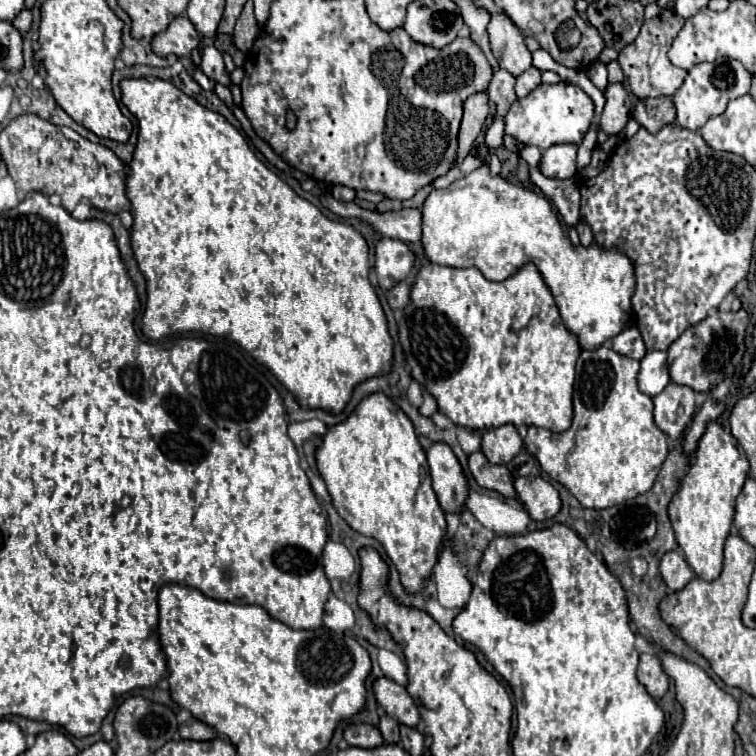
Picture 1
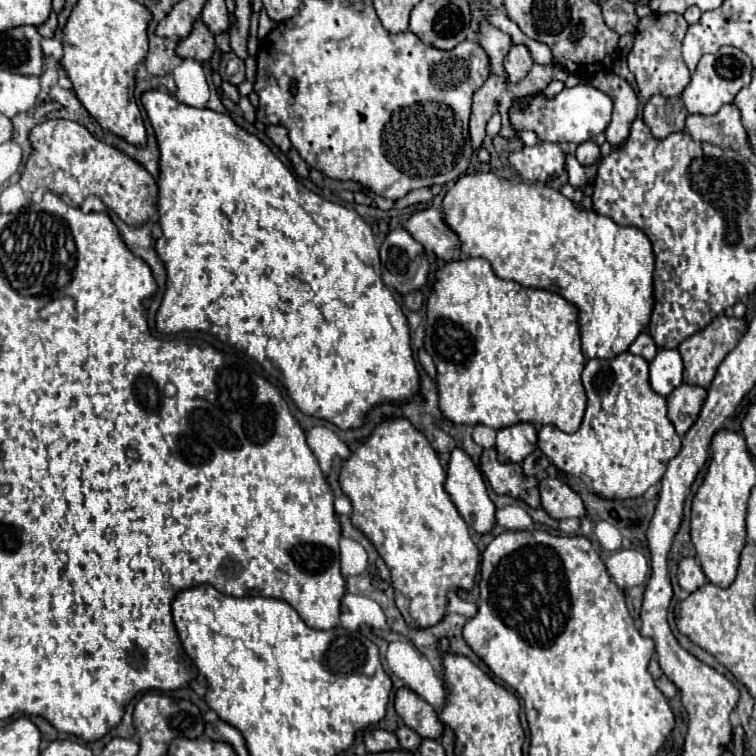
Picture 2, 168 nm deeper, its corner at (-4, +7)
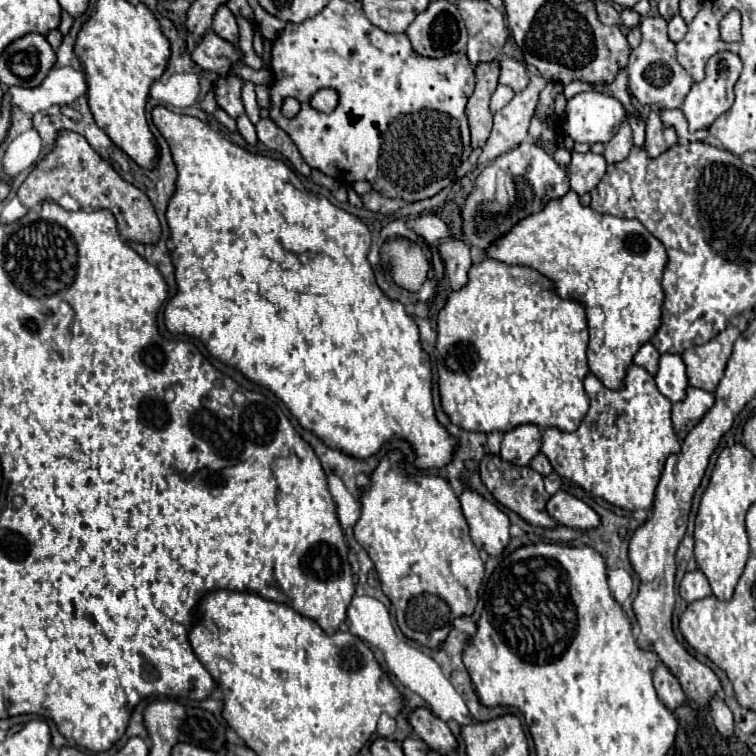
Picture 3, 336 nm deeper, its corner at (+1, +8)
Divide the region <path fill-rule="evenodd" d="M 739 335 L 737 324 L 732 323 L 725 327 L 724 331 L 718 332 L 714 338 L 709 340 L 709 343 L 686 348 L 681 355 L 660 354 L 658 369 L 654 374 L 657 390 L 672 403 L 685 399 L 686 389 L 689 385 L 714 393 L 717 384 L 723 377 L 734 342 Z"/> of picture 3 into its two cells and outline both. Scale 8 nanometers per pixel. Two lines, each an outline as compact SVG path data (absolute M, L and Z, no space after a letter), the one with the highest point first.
M732 323L724 331L718 332L709 343L689 347L682 352L681 359L691 386L714 393L739 335L737 324Z
M660 354L654 379L657 390L672 403L685 399L686 389L690 384L681 355Z

